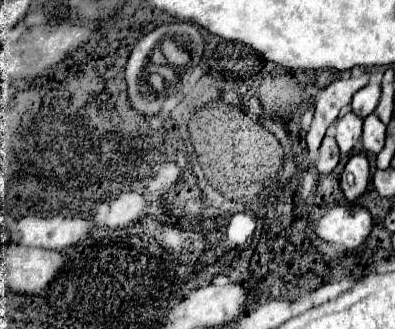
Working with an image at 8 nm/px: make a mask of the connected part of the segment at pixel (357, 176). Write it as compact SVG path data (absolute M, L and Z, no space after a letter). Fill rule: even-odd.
M364 152L352 154L340 176L340 186L344 190L346 200L354 202L358 196L362 196L368 182L370 182L370 164L366 154Z

